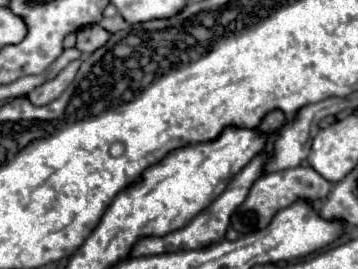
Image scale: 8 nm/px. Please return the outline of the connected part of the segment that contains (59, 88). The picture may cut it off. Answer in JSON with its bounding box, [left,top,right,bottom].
[28,60,82,106]

